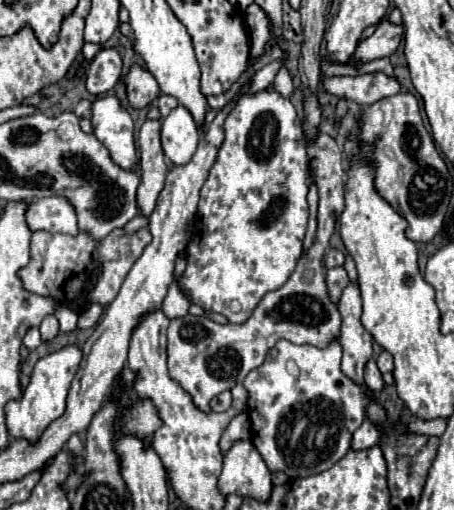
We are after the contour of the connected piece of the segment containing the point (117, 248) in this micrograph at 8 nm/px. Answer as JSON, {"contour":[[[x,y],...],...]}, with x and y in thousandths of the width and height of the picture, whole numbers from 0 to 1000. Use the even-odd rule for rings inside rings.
{"contour":[[[315,447],[297,463],[271,459],[271,451],[244,455],[222,478],[209,478],[192,459],[174,459],[170,467],[148,459],[108,459],[108,455],[73,455],[68,459],[68,510],[59,522],[42,529],[46,557],[59,573],[86,576],[86,580],[117,580],[130,588],[130,596],[152,600],[165,580],[174,580],[183,557],[200,537],[214,537],[214,561],[205,573],[196,573],[196,592],[244,592],[275,541],[284,537],[293,514],[311,502],[315,486],[333,475],[333,459],[324,447]]]}

